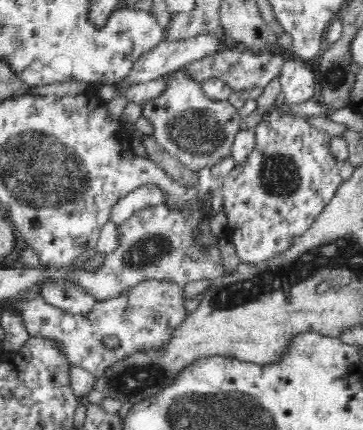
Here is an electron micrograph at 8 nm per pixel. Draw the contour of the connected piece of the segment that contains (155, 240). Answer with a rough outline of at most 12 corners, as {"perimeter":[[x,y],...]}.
{"perimeter":[[164,203],[117,225],[116,247],[68,279],[96,301],[145,279],[214,280],[218,248],[193,247]]}

